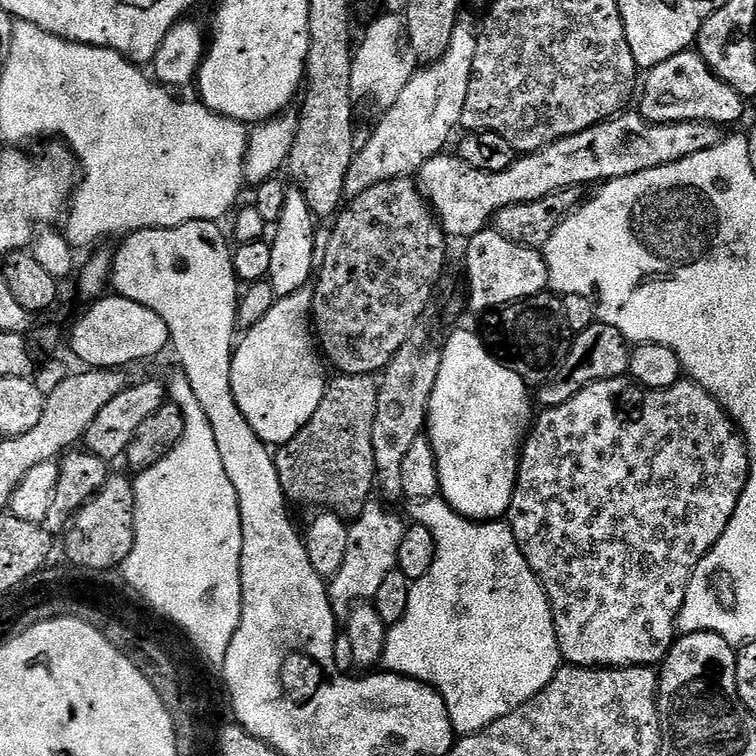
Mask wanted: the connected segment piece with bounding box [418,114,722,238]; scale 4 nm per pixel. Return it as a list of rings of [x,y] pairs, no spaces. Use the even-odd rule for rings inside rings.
[[[638,114],[624,115],[601,119],[593,128],[562,138],[537,152],[521,155],[498,174],[467,168],[459,159],[452,157],[451,160],[448,154],[435,156],[420,168],[418,187],[443,228],[445,237],[467,238],[485,231],[495,221],[497,214],[508,206],[538,202],[538,198],[563,192],[565,188],[579,189],[580,184],[596,186],[601,182],[676,164],[682,158],[690,158],[694,154],[702,154],[702,150],[718,146],[722,139],[719,124],[649,124]]]

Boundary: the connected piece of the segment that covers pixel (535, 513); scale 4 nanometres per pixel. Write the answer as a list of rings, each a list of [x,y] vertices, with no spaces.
[[[628,378],[603,380],[586,386],[581,392],[574,394],[574,398],[562,402],[562,406],[543,409],[535,417],[520,450],[516,489],[510,498],[506,524],[512,530],[512,537],[516,540],[526,567],[532,571],[548,598],[548,611],[552,614],[552,629],[561,657],[569,665],[578,668],[638,668],[659,665],[674,643],[676,618],[686,598],[686,586],[690,582],[692,571],[726,530],[747,481],[748,445],[745,437],[740,435],[728,413],[712,395],[687,378],[657,392],[641,391]]]

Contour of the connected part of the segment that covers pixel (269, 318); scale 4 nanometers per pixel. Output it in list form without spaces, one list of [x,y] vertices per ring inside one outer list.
[[[309,284],[295,291],[294,294],[279,297],[261,322],[245,331],[243,335],[245,337],[241,337],[233,351],[231,388],[236,405],[256,436],[269,446],[285,444],[290,438],[296,436],[298,430],[318,410],[322,394],[328,385],[327,379],[324,380],[323,359],[317,353],[311,354],[309,350],[309,347],[313,347],[314,344],[310,317],[314,292],[315,287]]]

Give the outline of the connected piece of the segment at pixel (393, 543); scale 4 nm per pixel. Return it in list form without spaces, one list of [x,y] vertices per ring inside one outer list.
[[[372,500],[347,529],[342,566],[339,567],[338,574],[329,579],[327,585],[328,600],[333,611],[338,614],[349,611],[358,603],[370,602],[376,598],[382,582],[396,568],[397,548],[404,537],[405,525],[376,503],[376,500]]]

